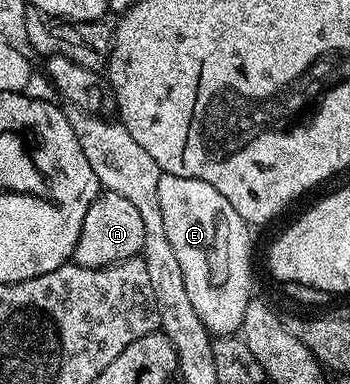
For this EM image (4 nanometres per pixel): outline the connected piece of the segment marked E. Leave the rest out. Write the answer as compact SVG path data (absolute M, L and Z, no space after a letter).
M163 173L158 188L160 199L160 212L163 216L164 229L167 232L168 241L172 245L173 254L180 263L183 272L184 288L188 291L189 302L193 310L200 317L207 332L214 337L228 337L237 334L242 328L245 309L248 307L252 292L250 284L254 277L250 274L250 233L251 226L247 225L236 210L216 187L204 183L200 179L184 179L180 175L168 175Z

